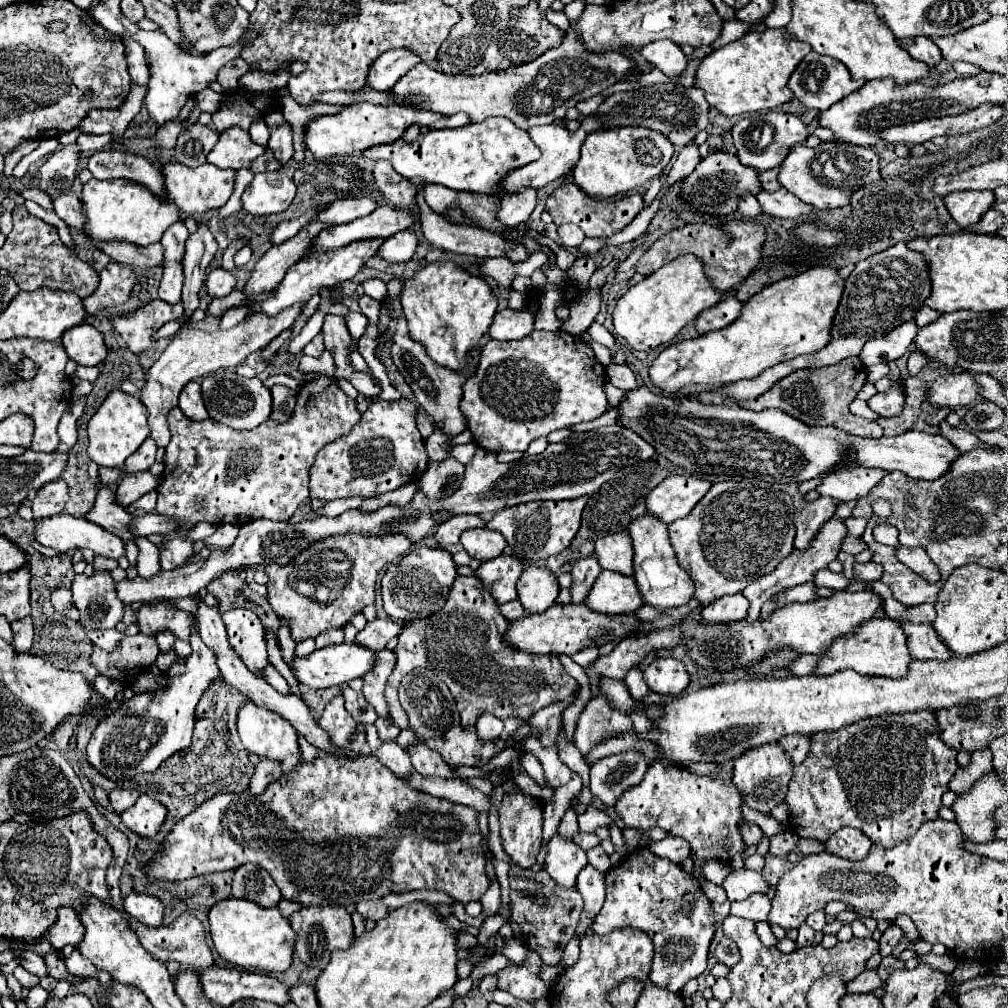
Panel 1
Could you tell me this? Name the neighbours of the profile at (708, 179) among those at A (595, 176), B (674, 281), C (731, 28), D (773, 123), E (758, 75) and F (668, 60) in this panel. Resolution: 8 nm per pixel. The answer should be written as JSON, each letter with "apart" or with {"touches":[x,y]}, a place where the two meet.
{"A":"apart","B":"apart","C":"apart","D":{"touches":[743,163]},"E":"apart","F":"apart"}

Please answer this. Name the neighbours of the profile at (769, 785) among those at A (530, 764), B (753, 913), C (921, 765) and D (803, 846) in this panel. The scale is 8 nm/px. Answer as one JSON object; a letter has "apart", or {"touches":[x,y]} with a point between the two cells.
{"A":"apart","B":"apart","C":{"touches":[788,782]},"D":"apart"}

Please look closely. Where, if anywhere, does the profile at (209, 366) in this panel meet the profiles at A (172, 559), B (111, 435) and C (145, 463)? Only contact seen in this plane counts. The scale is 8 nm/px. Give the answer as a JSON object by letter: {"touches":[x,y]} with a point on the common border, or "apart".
{"A":{"touches":[168,425]},"B":{"touches":[147,415]},"C":{"touches":[153,440]}}

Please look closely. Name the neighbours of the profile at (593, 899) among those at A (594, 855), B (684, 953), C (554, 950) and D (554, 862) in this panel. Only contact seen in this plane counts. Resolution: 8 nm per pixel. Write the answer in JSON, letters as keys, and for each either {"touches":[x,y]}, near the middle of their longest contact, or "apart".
{"A":{"touches":[596,868]},"B":{"touches":[603,901]},"C":{"touches":[583,904]},"D":{"touches":[578,874]}}

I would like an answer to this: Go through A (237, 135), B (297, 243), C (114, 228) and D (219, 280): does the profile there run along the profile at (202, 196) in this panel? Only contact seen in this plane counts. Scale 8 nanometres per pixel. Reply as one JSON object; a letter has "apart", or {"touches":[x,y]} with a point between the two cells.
{"A":{"touches":[221,167]},"B":"apart","C":{"touches":[174,205]},"D":"apart"}

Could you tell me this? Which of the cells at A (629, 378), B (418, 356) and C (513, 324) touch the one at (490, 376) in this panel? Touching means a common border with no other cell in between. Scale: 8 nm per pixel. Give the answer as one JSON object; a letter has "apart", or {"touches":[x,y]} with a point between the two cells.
{"A":{"touches":[606,374]},"B":{"touches":[460,402]},"C":{"touches":[512,340]}}

